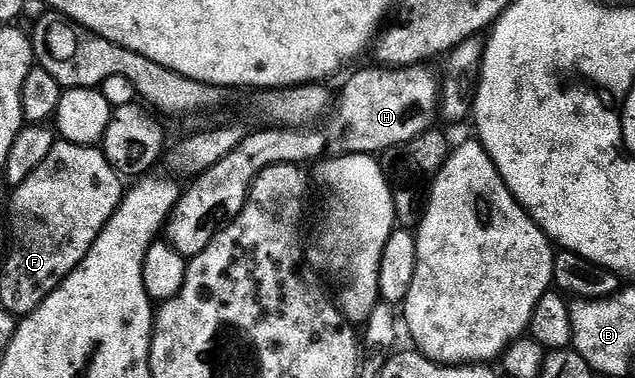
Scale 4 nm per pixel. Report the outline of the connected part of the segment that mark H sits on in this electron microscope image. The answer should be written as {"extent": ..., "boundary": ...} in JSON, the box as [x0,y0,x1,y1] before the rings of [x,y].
{"extent":[178,66,438,257],"boundary":[[[371,66],[356,72],[344,84],[336,113],[328,124],[328,136],[320,126],[290,128],[275,126],[253,131],[240,146],[231,150],[216,165],[203,169],[196,182],[186,188],[186,195],[178,208],[184,219],[185,257],[202,254],[216,233],[231,222],[246,206],[256,176],[275,164],[308,166],[329,148],[333,157],[383,154],[387,148],[410,142],[418,134],[433,127],[432,115],[438,112],[438,82],[424,66],[389,68]]]}

